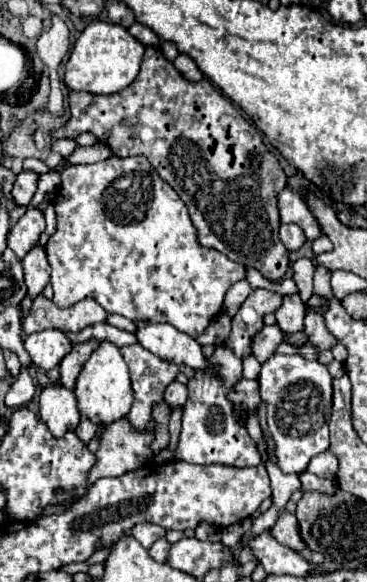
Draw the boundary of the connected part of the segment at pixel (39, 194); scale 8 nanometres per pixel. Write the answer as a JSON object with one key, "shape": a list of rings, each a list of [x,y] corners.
{"shape":[[[49,171],[41,174],[38,180],[36,193],[34,194],[31,202],[28,204],[27,209],[36,208],[45,198],[48,192],[56,193],[61,184],[61,176],[57,171]]]}

